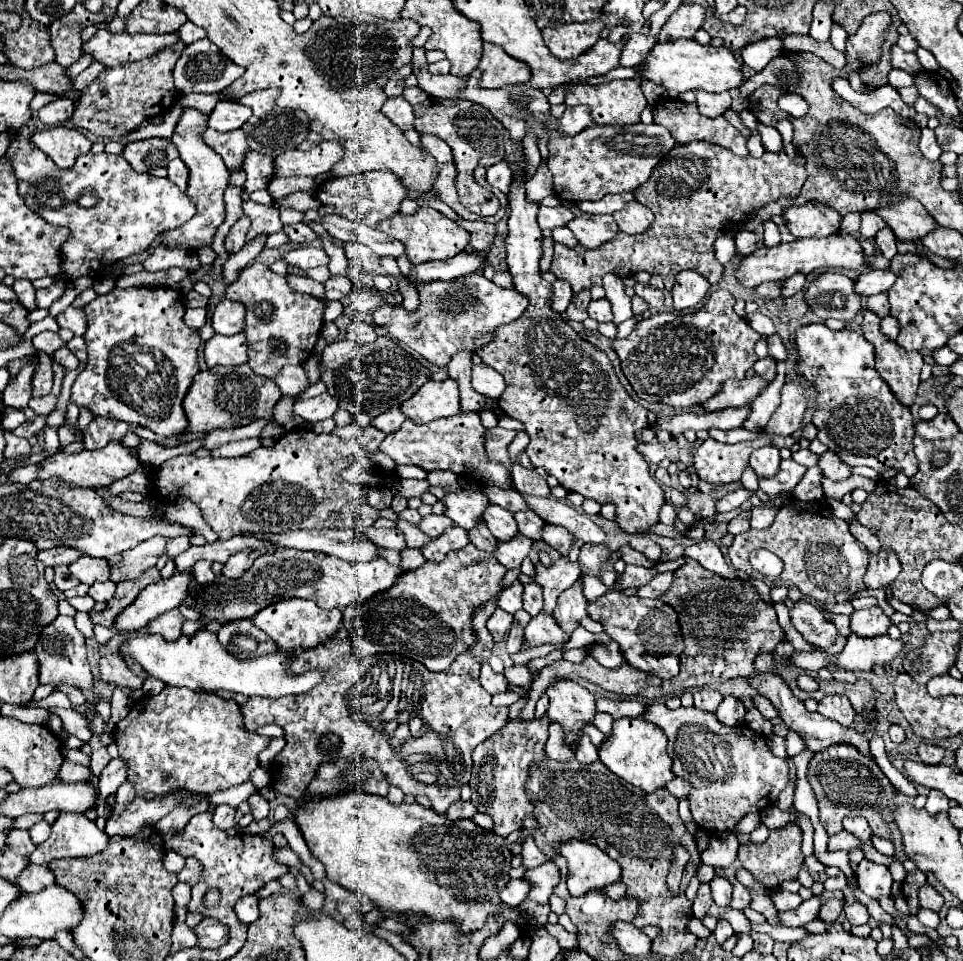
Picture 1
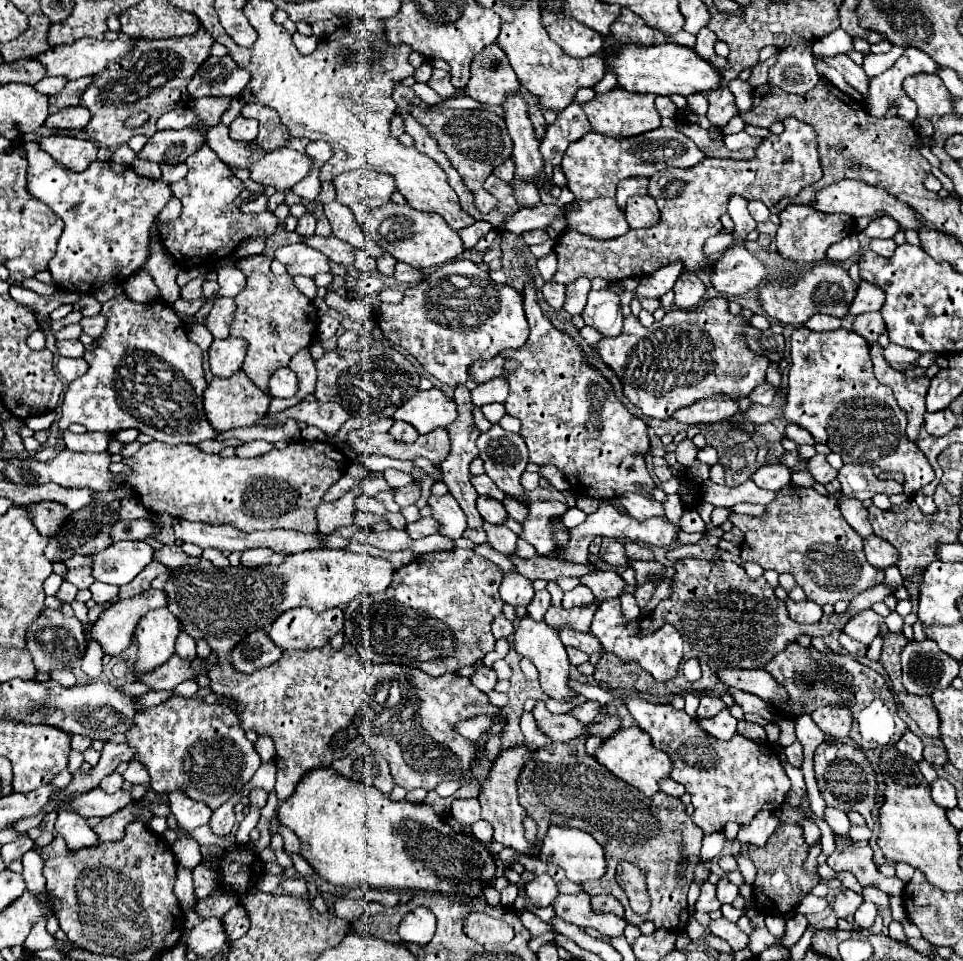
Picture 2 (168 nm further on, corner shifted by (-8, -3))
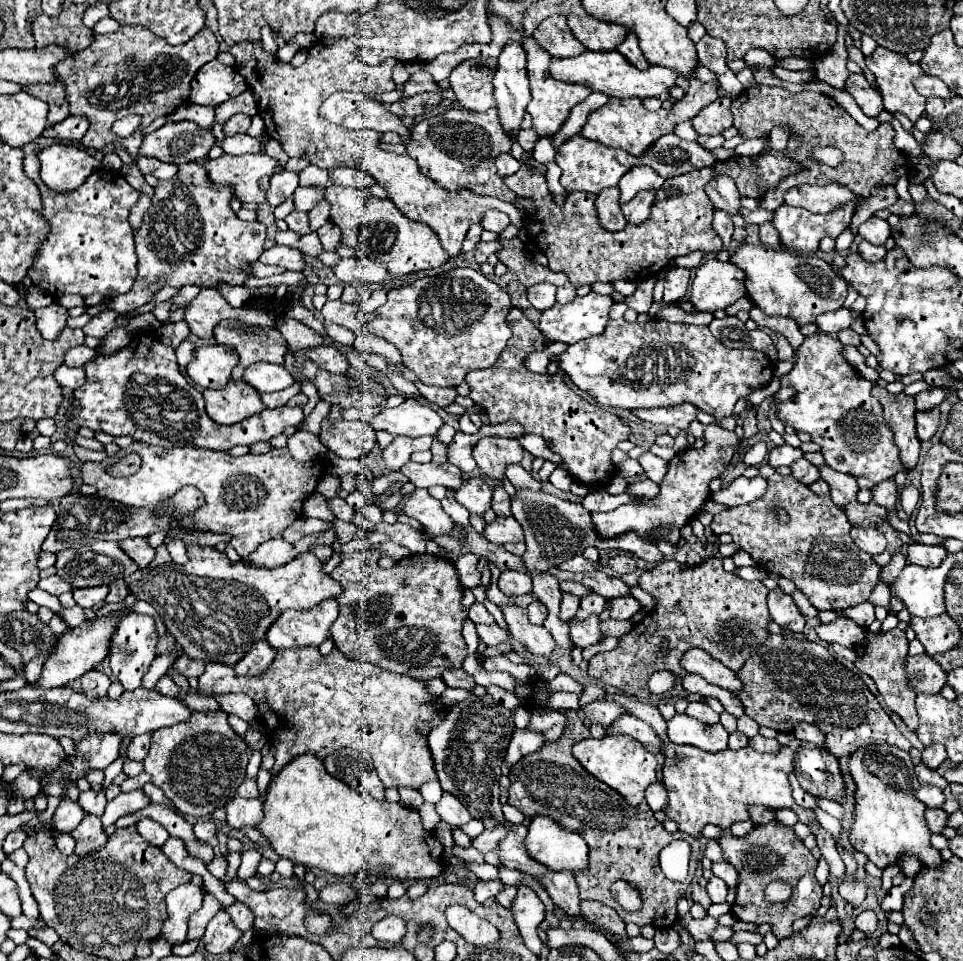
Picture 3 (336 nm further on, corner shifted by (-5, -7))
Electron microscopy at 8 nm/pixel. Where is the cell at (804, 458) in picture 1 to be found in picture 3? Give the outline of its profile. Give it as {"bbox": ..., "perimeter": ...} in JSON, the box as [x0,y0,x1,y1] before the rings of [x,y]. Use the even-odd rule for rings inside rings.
{"bbox":[767,444,803,468],"perimeter":[[[783,444],[779,448],[773,448],[767,456],[767,462],[777,468],[777,466],[791,466],[791,462],[799,460],[803,456],[803,452],[799,448],[793,448],[789,444]]]}

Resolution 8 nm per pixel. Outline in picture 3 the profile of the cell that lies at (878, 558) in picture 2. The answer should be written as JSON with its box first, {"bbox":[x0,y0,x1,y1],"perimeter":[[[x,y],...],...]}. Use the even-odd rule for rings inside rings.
{"bbox":[851,526,885,556],"perimeter":[[[869,526],[869,528],[851,528],[851,538],[853,542],[865,550],[871,556],[877,556],[885,550],[885,536],[881,534],[881,530]]]}

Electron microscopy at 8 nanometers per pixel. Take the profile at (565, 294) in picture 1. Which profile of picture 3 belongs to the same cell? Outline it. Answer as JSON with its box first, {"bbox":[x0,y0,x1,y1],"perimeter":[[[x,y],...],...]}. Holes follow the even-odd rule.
{"bbox":[527,282,555,310],"perimeter":[[[547,282],[531,286],[531,288],[527,288],[527,300],[533,308],[547,310],[549,306],[555,304],[555,286],[551,286]]]}

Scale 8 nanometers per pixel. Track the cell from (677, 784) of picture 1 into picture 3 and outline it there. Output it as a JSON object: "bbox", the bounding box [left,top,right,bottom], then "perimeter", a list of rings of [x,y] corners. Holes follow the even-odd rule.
{"bbox":[645,782,667,812],"perimeter":[[[655,782],[645,790],[645,800],[653,812],[661,810],[667,804],[667,788],[661,782]]]}

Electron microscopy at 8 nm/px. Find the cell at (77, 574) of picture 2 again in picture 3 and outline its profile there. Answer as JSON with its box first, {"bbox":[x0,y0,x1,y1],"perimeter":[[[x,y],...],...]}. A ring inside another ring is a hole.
{"bbox":[39,574,73,596],"perimeter":[[[57,574],[43,578],[43,580],[39,582],[39,588],[45,590],[45,592],[49,592],[49,594],[53,594],[53,596],[59,596],[59,594],[63,594],[63,592],[71,592],[71,590],[73,590],[73,588],[71,588],[67,582],[63,582]]]}

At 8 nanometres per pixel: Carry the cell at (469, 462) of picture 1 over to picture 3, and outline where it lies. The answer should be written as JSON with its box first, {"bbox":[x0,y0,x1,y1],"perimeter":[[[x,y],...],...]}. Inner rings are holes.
{"bbox":[319,418,377,460],"perimeter":[[[323,418],[321,422],[319,440],[329,452],[349,460],[361,458],[377,444],[375,432],[365,422],[331,422],[329,418]]]}

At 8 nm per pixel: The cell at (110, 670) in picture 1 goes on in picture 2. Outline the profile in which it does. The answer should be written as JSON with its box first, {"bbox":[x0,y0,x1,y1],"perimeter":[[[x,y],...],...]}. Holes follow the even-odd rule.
{"bbox":[140,656,194,690],"perimeter":[[[174,656],[168,662],[164,662],[162,666],[154,668],[150,672],[142,672],[140,678],[150,690],[172,690],[180,682],[194,678],[194,674],[188,666],[188,660]]]}

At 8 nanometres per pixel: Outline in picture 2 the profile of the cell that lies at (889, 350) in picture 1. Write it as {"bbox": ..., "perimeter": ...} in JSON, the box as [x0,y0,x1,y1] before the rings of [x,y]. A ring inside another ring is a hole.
{"bbox":[870,342,930,442],"perimeter":[[[874,342],[870,346],[870,356],[872,356],[872,364],[874,364],[874,376],[878,382],[890,386],[894,390],[894,396],[898,400],[898,406],[902,410],[906,410],[908,414],[908,428],[906,428],[906,436],[916,442],[918,440],[918,430],[924,422],[924,398],[928,392],[928,384],[930,378],[926,376],[916,376],[916,378],[908,378],[902,370],[892,368],[886,358],[884,358],[884,348]]]}

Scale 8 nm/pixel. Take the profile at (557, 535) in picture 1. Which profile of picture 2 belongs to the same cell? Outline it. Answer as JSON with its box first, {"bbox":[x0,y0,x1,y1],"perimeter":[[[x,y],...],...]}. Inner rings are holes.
{"bbox":[520,500,568,556],"perimeter":[[[540,500],[530,502],[530,506],[528,506],[530,514],[528,514],[528,520],[522,524],[524,532],[520,538],[528,540],[542,556],[554,552],[554,548],[556,548],[554,530],[550,526],[548,516],[560,514],[562,508],[568,508],[568,506],[562,502],[540,502]]]}

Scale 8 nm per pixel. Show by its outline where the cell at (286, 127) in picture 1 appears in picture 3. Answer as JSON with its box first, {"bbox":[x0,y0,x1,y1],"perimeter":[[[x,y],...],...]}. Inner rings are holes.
{"bbox":[223,114,251,136],"perimeter":[[[235,114],[235,116],[231,116],[225,122],[223,134],[225,136],[233,136],[233,134],[239,134],[239,132],[247,132],[249,126],[251,126],[251,116],[247,116],[247,114]]]}

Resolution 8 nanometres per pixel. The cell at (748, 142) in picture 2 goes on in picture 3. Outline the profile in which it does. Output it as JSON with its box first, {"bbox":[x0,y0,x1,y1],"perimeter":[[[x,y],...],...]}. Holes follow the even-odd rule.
{"bbox":[697,134,725,150],"perimeter":[[[719,134],[719,136],[699,136],[697,142],[699,142],[703,148],[707,148],[707,150],[715,150],[715,148],[719,148],[719,146],[725,142],[725,138],[723,138],[721,134]]]}

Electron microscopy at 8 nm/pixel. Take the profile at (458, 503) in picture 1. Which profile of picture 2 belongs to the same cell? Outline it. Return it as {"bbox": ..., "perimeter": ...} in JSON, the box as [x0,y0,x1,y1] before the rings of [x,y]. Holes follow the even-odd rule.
{"bbox":[428,494,466,540],"perimeter":[[[446,494],[446,496],[440,496],[440,498],[432,496],[428,500],[428,504],[434,510],[432,516],[442,524],[440,534],[450,536],[454,540],[462,538],[464,528],[466,528],[466,518],[462,514],[462,508],[458,506],[458,500],[452,494]]]}

